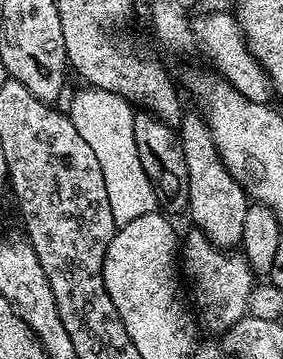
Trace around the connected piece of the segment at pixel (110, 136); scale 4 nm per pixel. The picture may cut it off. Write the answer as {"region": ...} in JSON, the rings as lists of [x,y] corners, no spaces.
{"region":[[[85,86],[66,107],[66,113],[74,121],[82,141],[94,149],[98,165],[102,165],[102,177],[106,181],[106,197],[110,197],[110,213],[114,213],[117,225],[134,221],[134,217],[153,214],[157,210],[156,194],[138,161],[138,145],[134,141],[133,104],[127,103],[120,95]]]}

